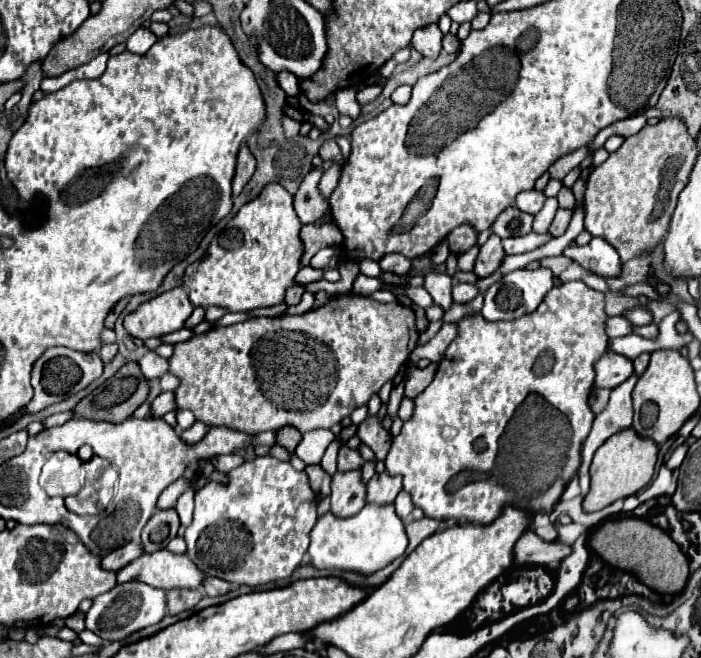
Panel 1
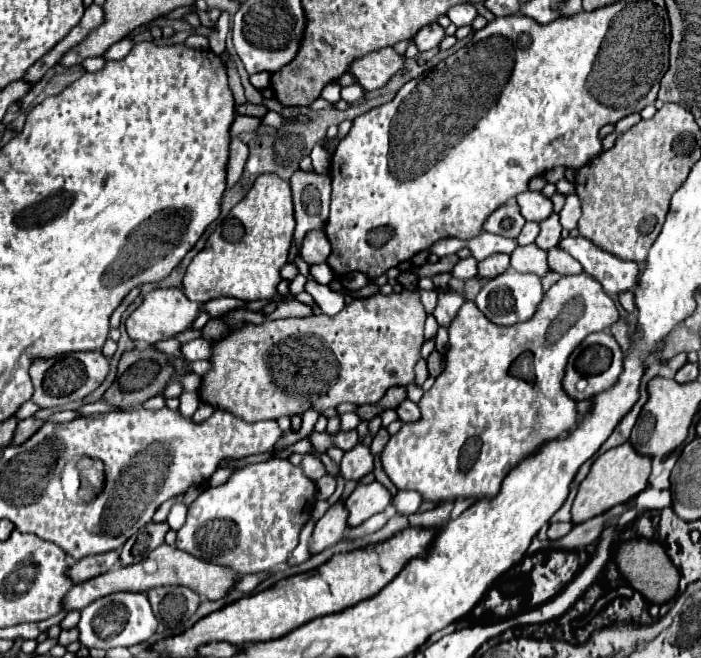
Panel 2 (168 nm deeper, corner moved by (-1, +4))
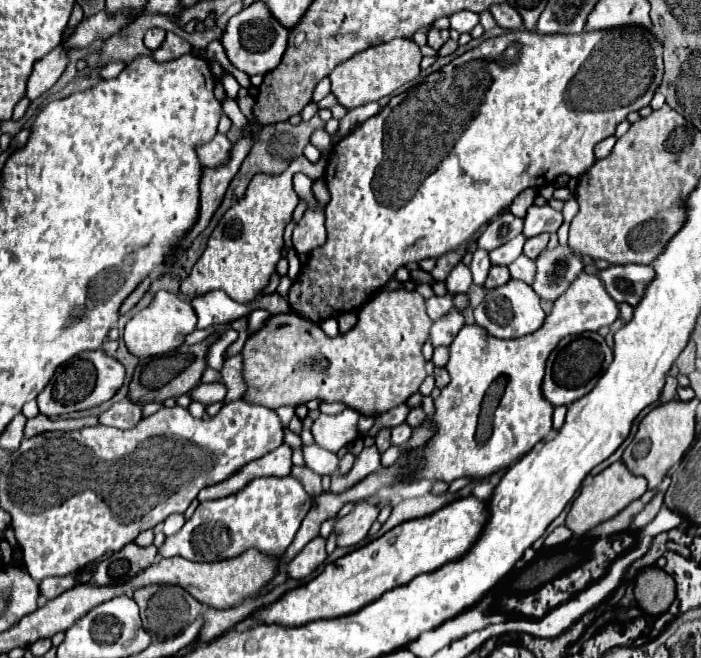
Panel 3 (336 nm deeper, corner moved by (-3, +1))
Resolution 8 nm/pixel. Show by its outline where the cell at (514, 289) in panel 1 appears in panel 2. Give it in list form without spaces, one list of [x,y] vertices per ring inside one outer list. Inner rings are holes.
[[[506,271],[494,279],[490,279],[482,291],[476,297],[476,305],[478,309],[496,325],[514,325],[520,321],[528,321],[538,303],[542,301],[544,291],[542,291],[542,281],[538,275],[534,273],[518,273],[518,271]]]

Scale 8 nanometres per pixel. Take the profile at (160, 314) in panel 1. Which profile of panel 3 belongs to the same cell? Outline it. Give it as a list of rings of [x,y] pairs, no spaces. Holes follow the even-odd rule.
[[[160,290],[152,304],[146,310],[136,312],[130,322],[124,328],[124,342],[130,354],[136,358],[148,358],[148,356],[160,356],[166,352],[176,350],[184,342],[184,338],[196,328],[196,312],[192,310],[188,300],[182,300],[176,294]]]

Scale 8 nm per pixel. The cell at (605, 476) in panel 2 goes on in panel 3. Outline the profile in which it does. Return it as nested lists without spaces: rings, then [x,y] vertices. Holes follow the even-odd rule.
[[[614,462],[600,474],[592,478],[590,486],[584,486],[576,500],[570,506],[570,512],[566,516],[566,526],[572,530],[574,536],[584,536],[598,524],[612,520],[618,512],[622,512],[630,502],[638,500],[646,492],[646,478],[642,476],[632,476],[622,462]]]

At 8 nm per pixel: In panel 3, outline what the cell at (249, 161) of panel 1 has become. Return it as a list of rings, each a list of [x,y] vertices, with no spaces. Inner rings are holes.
[[[216,134],[216,138],[212,138],[212,142],[206,142],[204,146],[196,146],[200,164],[210,166],[210,168],[224,164],[228,160],[230,146],[232,146],[232,142],[224,134]]]

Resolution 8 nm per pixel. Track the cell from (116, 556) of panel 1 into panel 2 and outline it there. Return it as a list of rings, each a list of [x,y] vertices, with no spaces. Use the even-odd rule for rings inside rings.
[[[110,551],[110,553],[102,553],[102,555],[90,555],[86,559],[80,559],[78,563],[74,563],[70,567],[70,577],[80,583],[86,579],[92,579],[96,575],[102,575],[106,571],[112,571],[114,567],[118,567],[118,551]]]

